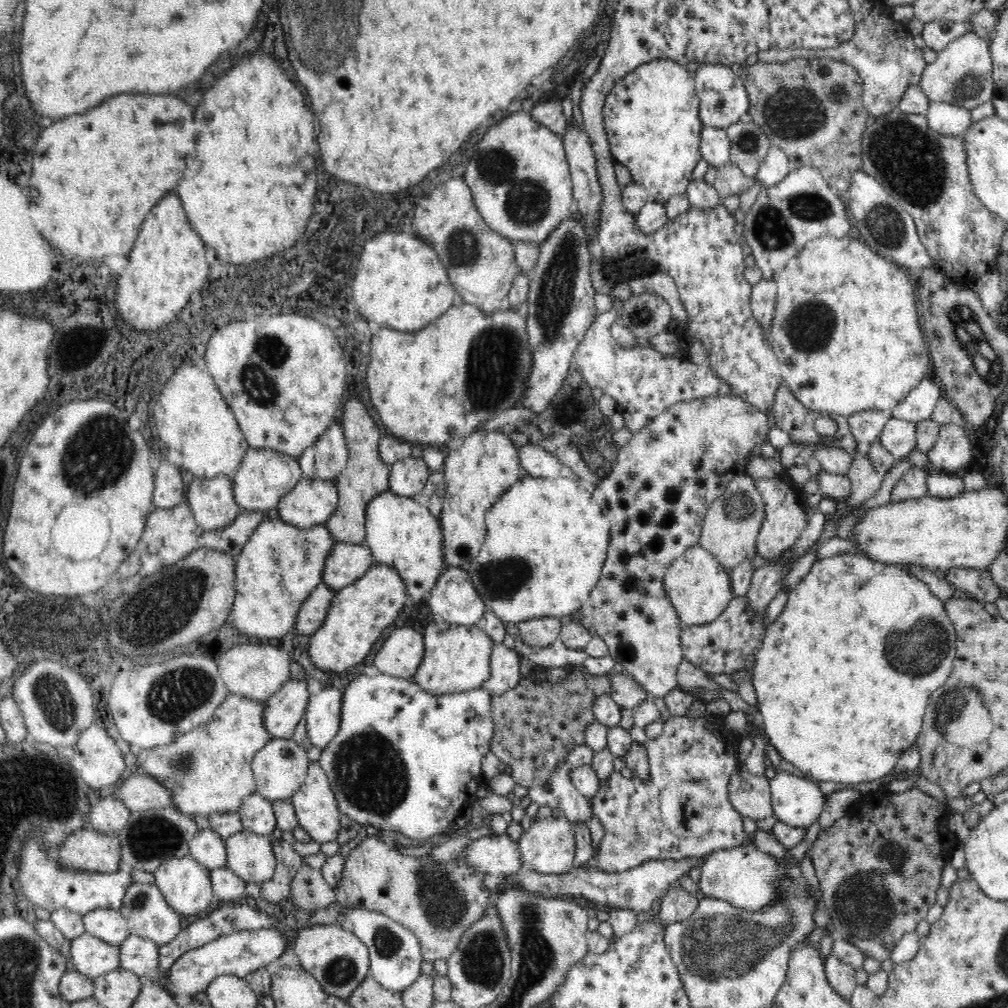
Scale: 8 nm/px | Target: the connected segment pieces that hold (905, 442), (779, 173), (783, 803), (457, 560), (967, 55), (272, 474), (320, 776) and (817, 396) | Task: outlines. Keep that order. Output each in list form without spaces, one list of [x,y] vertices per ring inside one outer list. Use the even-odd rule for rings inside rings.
[[[891,417],[879,436],[882,446],[898,461],[907,457],[917,445],[914,422]]]
[[[771,145],[758,168],[754,180],[764,187],[779,183],[792,169],[793,164],[786,153],[777,146]]]
[[[786,772],[769,780],[773,816],[796,829],[808,829],[819,821],[825,797],[816,783]]]
[[[480,423],[463,438],[460,448],[448,447],[444,452],[444,464],[439,470],[444,474],[446,486],[438,520],[444,535],[444,564],[447,567],[458,567],[478,555],[484,541],[488,507],[519,482],[520,476],[519,452],[508,438],[508,432]]]
[[[968,32],[949,42],[935,61],[926,64],[921,72],[919,88],[930,102],[944,102],[971,111],[994,96],[992,57],[989,55],[990,39]]]
[[[249,447],[230,478],[232,481],[233,500],[244,511],[268,511],[276,508],[279,500],[292,492],[303,474],[297,458],[269,450],[269,448]]]
[[[312,761],[309,763],[306,780],[293,794],[291,801],[294,811],[296,811],[299,826],[308,833],[312,841],[322,845],[337,840],[338,833],[341,830],[341,814],[328,777],[321,770],[318,762]]]
[[[823,235],[816,240],[806,243],[796,254],[788,259],[785,267],[774,280],[777,284],[777,300],[772,320],[771,332],[768,334],[772,349],[780,362],[781,376],[784,378],[794,397],[811,412],[820,412],[824,415],[852,416],[864,410],[882,410],[890,413],[916,385],[930,377],[930,352],[919,321],[919,307],[914,294],[914,286],[910,285],[910,278],[906,270],[894,261],[882,258],[880,254],[864,246],[863,242],[856,242],[854,238],[836,238],[832,235]]]

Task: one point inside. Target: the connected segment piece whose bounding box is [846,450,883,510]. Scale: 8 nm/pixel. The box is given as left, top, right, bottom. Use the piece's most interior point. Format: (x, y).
(865, 480)

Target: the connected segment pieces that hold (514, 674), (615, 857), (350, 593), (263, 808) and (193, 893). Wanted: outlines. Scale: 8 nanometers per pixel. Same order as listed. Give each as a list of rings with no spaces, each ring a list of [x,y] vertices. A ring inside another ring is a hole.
[[[503,643],[493,646],[489,656],[489,676],[481,688],[491,695],[499,695],[514,688],[520,680],[520,655]]]
[[[673,716],[672,718],[668,718],[663,724],[662,733],[656,739],[649,741],[646,745],[650,755],[650,778],[648,778],[648,780],[639,780],[639,778],[635,778],[635,776],[626,778],[621,771],[613,770],[612,774],[610,774],[610,778],[606,779],[606,782],[600,783],[596,794],[591,796],[590,800],[592,802],[594,817],[602,823],[605,834],[600,842],[599,852],[594,855],[590,861],[586,862],[585,866],[581,867],[581,869],[597,868],[597,870],[602,870],[609,874],[620,873],[636,868],[646,860],[680,861],[685,859],[700,859],[714,851],[732,849],[745,844],[744,838],[746,835],[744,832],[743,817],[738,813],[738,810],[732,807],[732,803],[730,803],[730,799],[728,798],[729,778],[738,766],[737,758],[734,756],[734,738],[735,735],[726,730],[724,726],[719,728],[716,722],[710,722],[706,717],[690,718],[686,716]]]
[[[382,564],[372,565],[352,584],[335,591],[325,612],[324,624],[310,634],[308,656],[320,670],[340,672],[360,664],[382,631],[393,624],[406,601],[405,587],[394,568]]]
[[[256,792],[242,799],[238,817],[244,830],[256,835],[270,836],[277,828],[272,802]]]
[[[189,855],[183,858],[172,858],[164,860],[154,872],[156,877],[156,887],[162,893],[165,902],[172,910],[181,917],[190,917],[195,919],[197,914],[204,912],[213,900],[214,891],[212,891],[212,882],[209,875],[210,870],[201,864],[196,863]]]

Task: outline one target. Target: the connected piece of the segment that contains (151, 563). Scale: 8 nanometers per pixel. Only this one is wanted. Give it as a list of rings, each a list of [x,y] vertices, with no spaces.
[[[176,505],[172,508],[153,508],[145,520],[145,527],[141,532],[140,540],[136,546],[141,560],[140,574],[143,577],[157,573],[168,565],[182,560],[192,551],[196,551],[202,528],[196,522],[191,508],[186,505]]]

